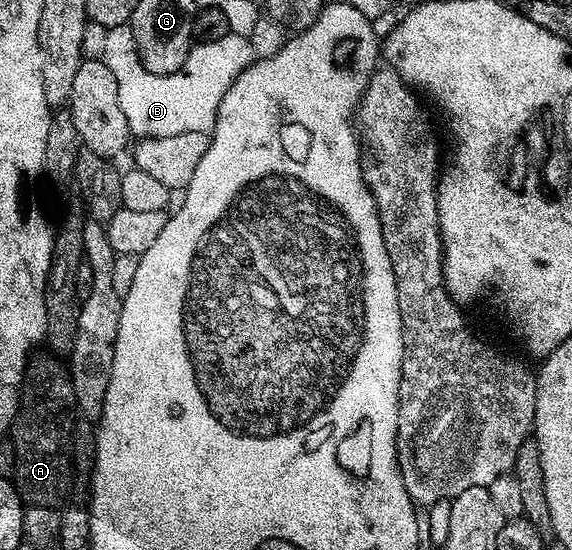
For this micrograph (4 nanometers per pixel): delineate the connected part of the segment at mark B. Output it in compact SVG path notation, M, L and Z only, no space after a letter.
M126 23L108 29L103 61L106 66L110 66L110 74L114 74L114 82L118 82L118 102L122 102L122 114L126 114L129 133L141 132L139 135L144 138L170 138L174 134L191 132L208 134L216 127L216 115L220 104L216 101L216 80L208 76L208 72L216 68L216 56L212 56L212 52L199 52L193 46L189 48L188 57L180 71L165 76L150 74L150 70L146 70L144 63L140 61L132 27Z

